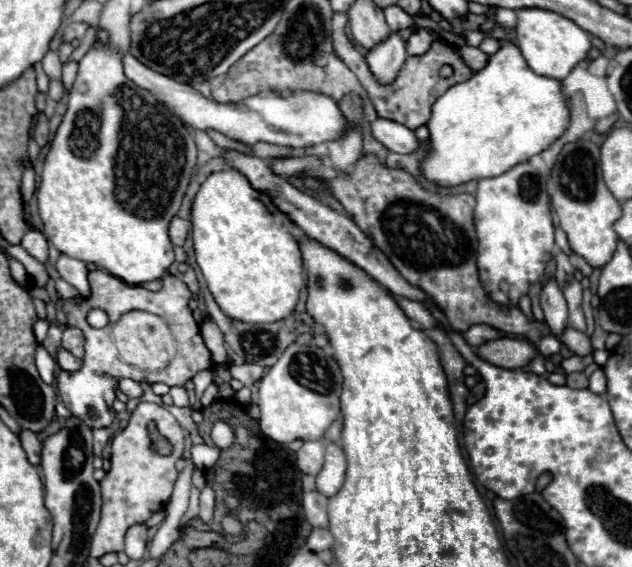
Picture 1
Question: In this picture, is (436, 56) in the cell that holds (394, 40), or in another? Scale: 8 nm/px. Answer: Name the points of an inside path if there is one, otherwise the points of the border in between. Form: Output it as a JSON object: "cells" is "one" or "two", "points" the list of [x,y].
{"cells":"two","points":[[365,52],[365,63],[367,63],[369,71],[372,72],[377,83],[383,85],[394,82],[409,55]]}

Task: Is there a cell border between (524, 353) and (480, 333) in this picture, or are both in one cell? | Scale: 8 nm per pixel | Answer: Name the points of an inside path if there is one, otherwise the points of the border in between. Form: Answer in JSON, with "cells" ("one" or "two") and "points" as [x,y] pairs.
{"cells":"two","points":[[475,349],[478,346],[480,346],[480,344],[484,344],[484,342],[488,342],[488,340],[498,339],[499,337]]}

